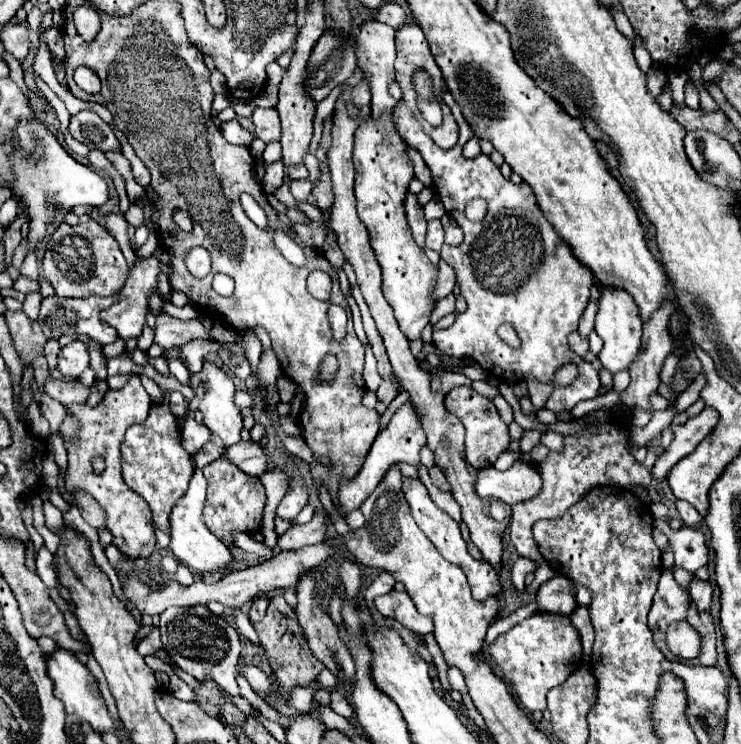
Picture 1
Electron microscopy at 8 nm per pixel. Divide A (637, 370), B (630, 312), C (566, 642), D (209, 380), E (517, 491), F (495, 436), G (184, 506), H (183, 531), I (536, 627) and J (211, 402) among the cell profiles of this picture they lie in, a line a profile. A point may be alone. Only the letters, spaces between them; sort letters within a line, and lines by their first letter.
A
B
C I
D J
E
F
G H

